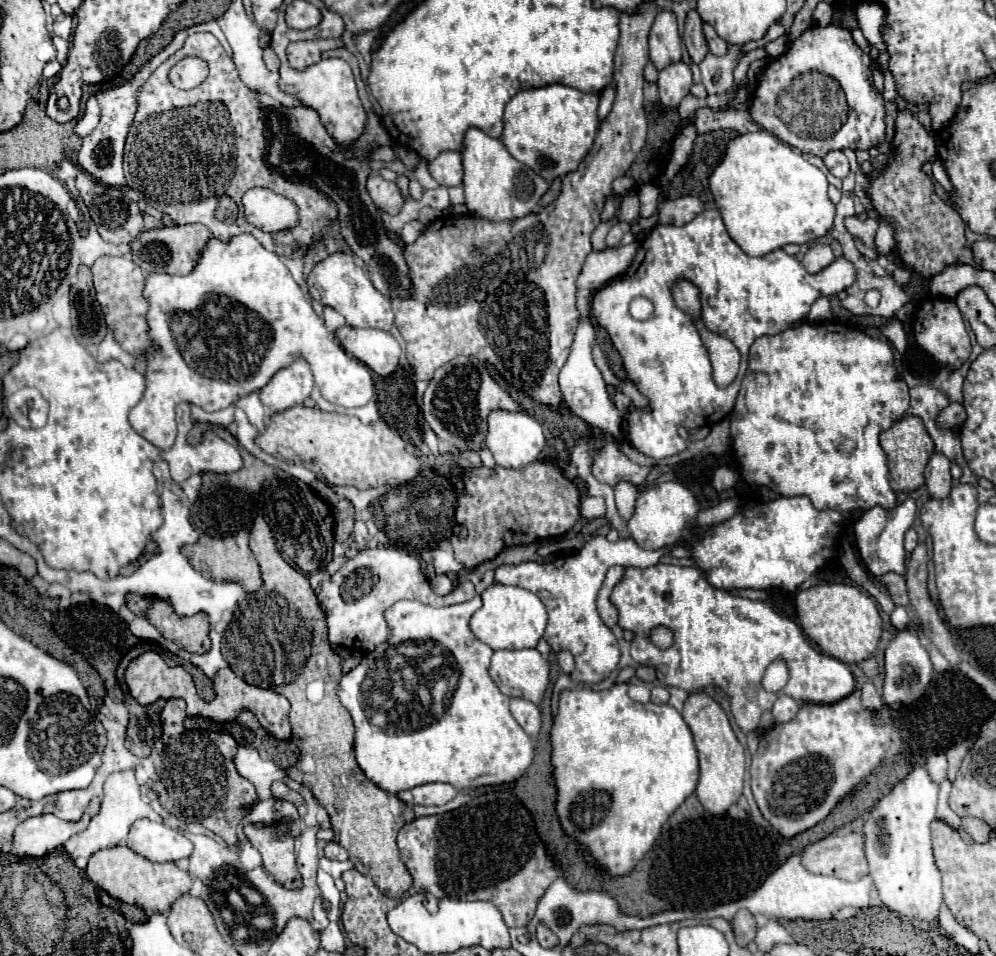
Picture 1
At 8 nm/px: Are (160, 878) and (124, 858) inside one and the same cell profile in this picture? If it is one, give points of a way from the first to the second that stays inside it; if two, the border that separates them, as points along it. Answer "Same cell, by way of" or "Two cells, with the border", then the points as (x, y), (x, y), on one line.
Same cell, by way of (157, 877)

